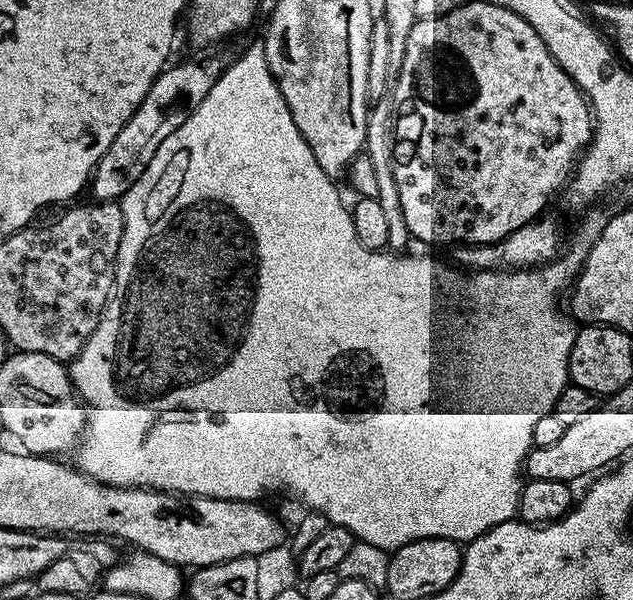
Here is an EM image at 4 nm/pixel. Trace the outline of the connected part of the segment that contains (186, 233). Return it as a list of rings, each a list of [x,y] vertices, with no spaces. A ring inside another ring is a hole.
[[[264,52],[245,53],[233,66],[226,68],[220,79],[213,84],[211,91],[207,91],[207,99],[195,107],[189,118],[163,143],[159,143],[159,151],[155,151],[155,159],[147,163],[143,175],[127,192],[120,198],[121,214],[123,215],[123,239],[119,243],[119,255],[117,256],[117,268],[113,279],[113,291],[105,309],[101,312],[99,323],[95,331],[87,339],[83,351],[77,357],[74,357],[68,366],[69,378],[73,381],[73,388],[77,390],[77,396],[88,406],[85,415],[85,431],[83,440],[76,446],[77,461],[76,468],[87,477],[92,477],[95,481],[101,481],[105,485],[116,485],[118,489],[135,489],[144,487],[146,489],[160,489],[162,493],[175,493],[178,495],[188,495],[191,497],[214,497],[215,499],[227,499],[228,501],[252,501],[261,499],[264,493],[290,493],[297,501],[305,504],[306,510],[314,513],[324,513],[328,516],[332,524],[339,527],[347,527],[357,541],[366,541],[368,544],[374,544],[386,551],[392,551],[403,547],[412,541],[427,539],[428,537],[442,537],[451,539],[458,543],[468,543],[473,541],[479,535],[499,527],[503,523],[514,520],[518,516],[521,507],[521,487],[523,484],[523,466],[525,456],[529,454],[530,449],[534,448],[533,436],[535,435],[535,423],[543,419],[543,415],[552,413],[553,407],[565,386],[570,384],[569,379],[569,356],[571,347],[575,345],[578,322],[574,320],[568,312],[561,310],[561,292],[568,290],[574,284],[574,275],[581,272],[581,264],[587,259],[591,247],[599,239],[603,227],[607,227],[610,219],[608,212],[597,209],[594,213],[589,213],[581,221],[581,226],[573,233],[573,238],[568,238],[563,252],[556,259],[548,261],[546,265],[538,265],[536,269],[506,269],[504,271],[494,271],[491,269],[482,269],[474,272],[472,275],[466,275],[456,268],[448,269],[441,261],[436,261],[433,257],[405,257],[409,255],[398,255],[393,251],[374,251],[364,249],[355,235],[355,223],[353,215],[348,204],[341,202],[341,193],[336,189],[334,178],[328,177],[319,167],[311,147],[307,147],[305,140],[301,138],[299,127],[295,127],[295,119],[283,99],[283,95],[277,89],[275,79],[267,67],[267,59]],[[448,297],[457,297],[461,304],[461,329],[465,332],[465,341],[461,349],[453,349],[449,353],[449,362],[441,361],[437,354],[437,309],[445,305]]]

